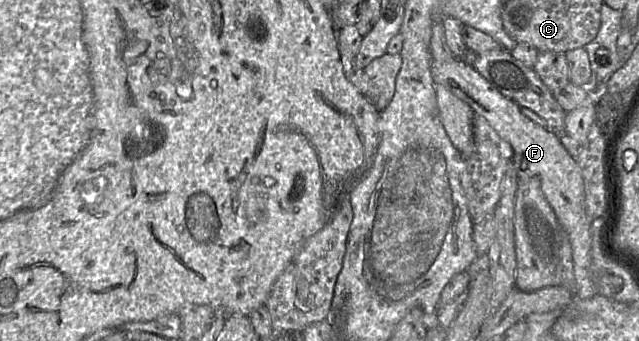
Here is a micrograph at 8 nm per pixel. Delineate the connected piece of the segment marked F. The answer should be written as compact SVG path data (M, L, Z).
M432 58L431 73L435 85L443 85L466 102L476 115L484 117L513 150L513 163L518 180L536 177L541 190L552 207L560 226L569 235L574 265L573 295L588 299L597 294L591 278L591 222L585 210L585 191L581 169L576 158L564 148L558 135L524 116L518 104L505 97L471 64L454 58L440 62Z

